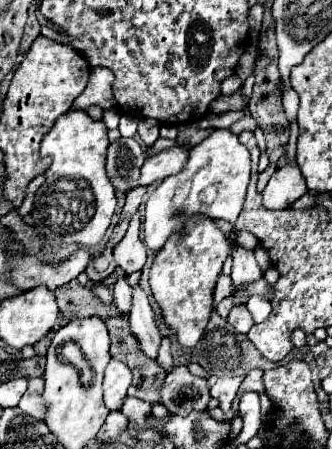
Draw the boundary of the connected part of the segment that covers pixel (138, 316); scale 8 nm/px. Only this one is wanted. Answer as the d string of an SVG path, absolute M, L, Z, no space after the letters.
M134 285L132 287L132 307L130 307L128 319L130 319L130 329L136 335L136 339L140 341L142 351L148 357L156 359L156 353L158 353L162 335L160 335L160 331L156 327L154 311L152 311L152 307L148 303L148 297L142 291L140 285Z

